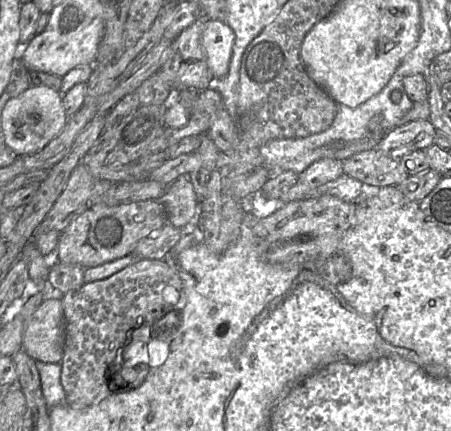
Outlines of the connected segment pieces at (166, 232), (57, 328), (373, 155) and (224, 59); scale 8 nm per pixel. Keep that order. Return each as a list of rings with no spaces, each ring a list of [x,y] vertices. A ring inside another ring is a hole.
[[[167,223],[160,230],[139,240],[132,255],[146,259],[165,259],[172,253],[173,248],[180,241],[185,231],[186,229]]]
[[[61,298],[44,299],[26,321],[22,348],[34,360],[61,363],[64,341],[64,316]]]
[[[378,149],[356,153],[341,162],[344,173],[366,186],[397,186],[409,176],[400,160],[392,159]]]
[[[210,19],[201,35],[201,46],[214,79],[225,76],[229,69],[235,34],[223,20]]]

